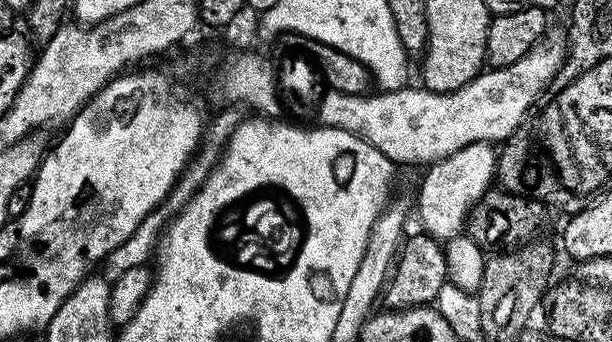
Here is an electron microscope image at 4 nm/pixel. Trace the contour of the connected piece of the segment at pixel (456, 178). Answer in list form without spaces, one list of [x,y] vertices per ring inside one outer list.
[[[489,143],[466,145],[450,157],[438,160],[425,169],[422,189],[418,192],[416,212],[427,233],[439,242],[449,242],[463,235],[466,217],[495,179],[496,152]]]

